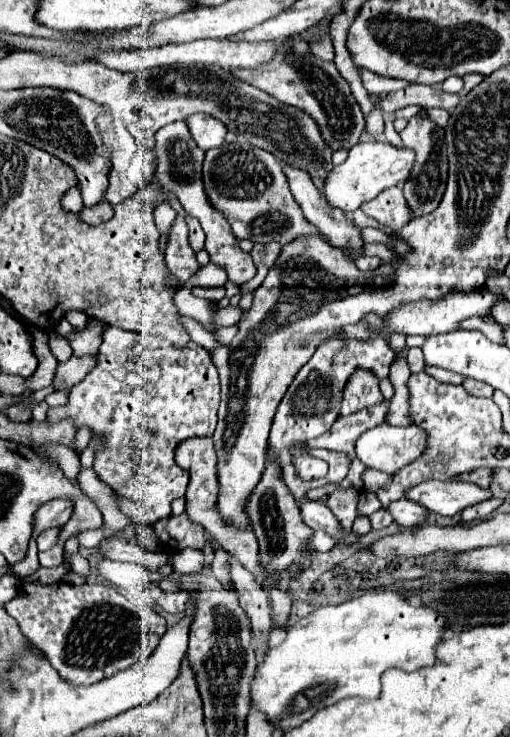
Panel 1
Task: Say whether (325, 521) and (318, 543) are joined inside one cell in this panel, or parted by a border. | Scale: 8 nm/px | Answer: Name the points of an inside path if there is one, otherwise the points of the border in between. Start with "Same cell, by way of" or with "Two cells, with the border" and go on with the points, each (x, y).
Two cells, with the border (315, 532), (317, 532), (317, 530), (320, 530), (325, 531), (328, 535), (331, 536), (338, 535)

